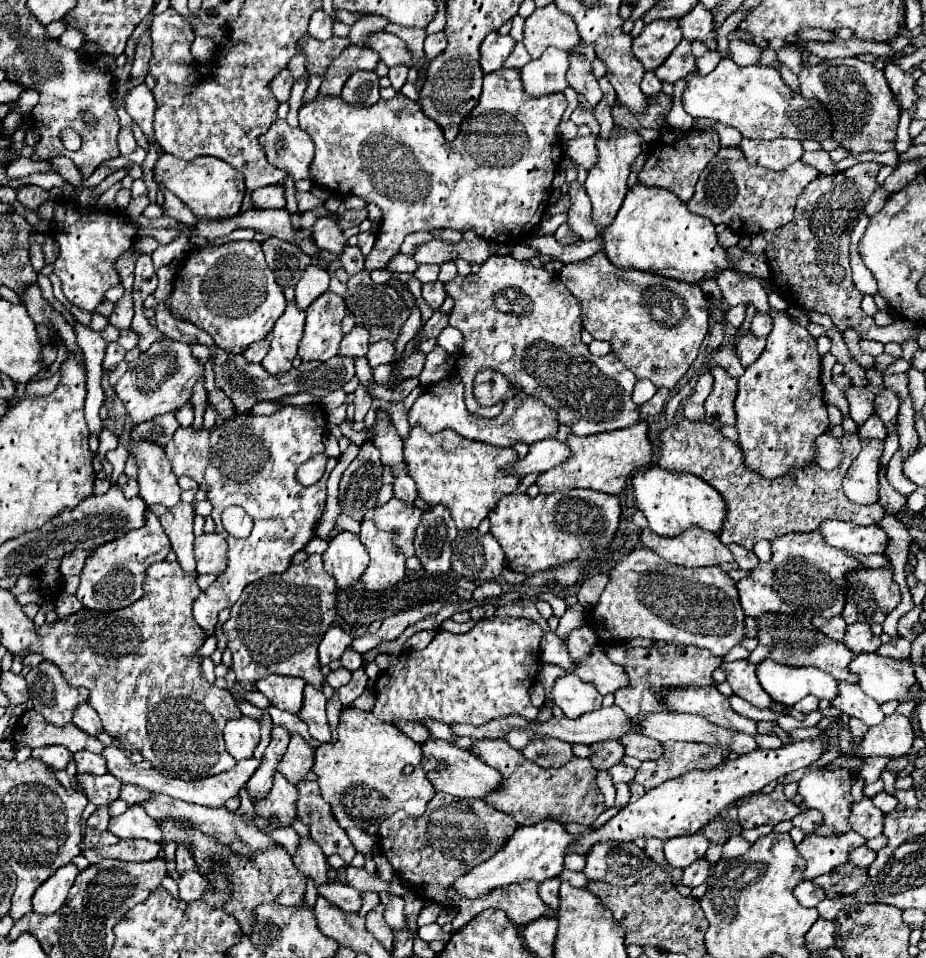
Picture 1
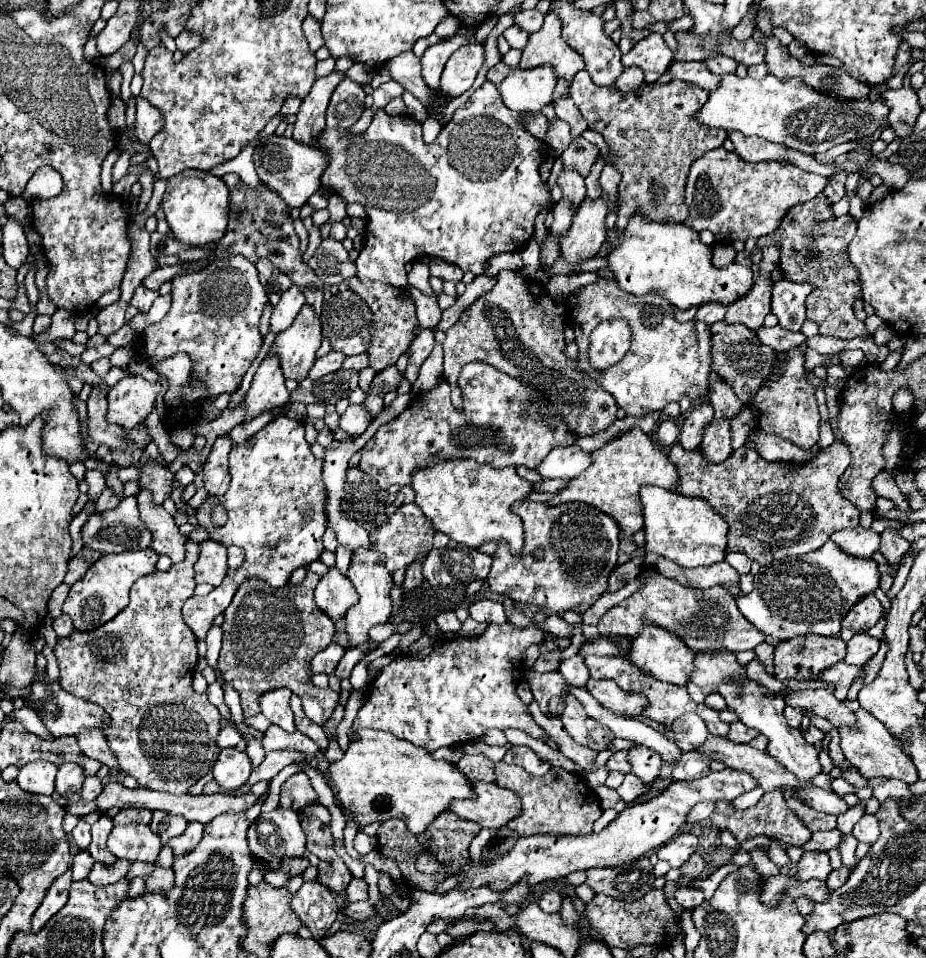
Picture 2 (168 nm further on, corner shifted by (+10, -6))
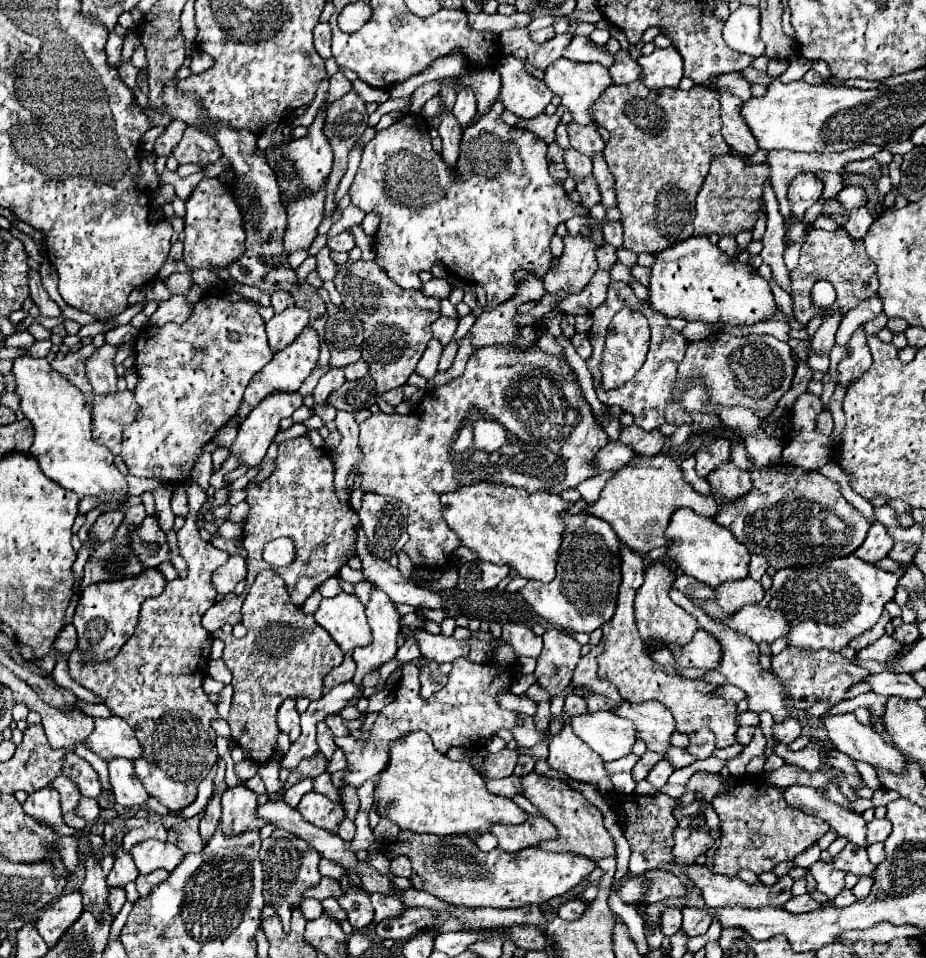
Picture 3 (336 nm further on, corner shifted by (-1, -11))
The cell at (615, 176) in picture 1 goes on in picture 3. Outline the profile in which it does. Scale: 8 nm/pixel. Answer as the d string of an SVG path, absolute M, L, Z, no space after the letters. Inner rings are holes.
M591 236L563 237L564 249L559 268L543 276L545 290L555 294L559 290L579 292L597 272L597 250L599 246Z

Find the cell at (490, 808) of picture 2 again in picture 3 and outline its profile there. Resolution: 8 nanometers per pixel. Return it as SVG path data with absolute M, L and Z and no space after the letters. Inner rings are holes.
M529 814L529 818L519 826L491 824L491 834L497 836L501 850L513 852L527 846L537 846L541 840L555 838L555 826L551 826L551 822L547 822L543 816Z

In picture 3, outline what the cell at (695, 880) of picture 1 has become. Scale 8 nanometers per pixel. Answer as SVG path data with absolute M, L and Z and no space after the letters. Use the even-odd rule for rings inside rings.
M683 908L683 930L689 936L701 936L711 926L711 916L703 908Z

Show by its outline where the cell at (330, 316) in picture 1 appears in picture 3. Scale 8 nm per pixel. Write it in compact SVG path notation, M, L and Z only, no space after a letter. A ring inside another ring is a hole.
M305 326L303 332L295 338L295 342L291 342L287 348L279 350L271 362L259 372L255 374L255 378L251 378L249 386L247 386L247 394L243 396L243 406L239 408L239 422L245 420L245 416L261 402L263 396L271 394L271 392L295 392L301 388L301 384L305 382L305 378L311 374L311 370L315 368L319 360L319 336L311 326Z

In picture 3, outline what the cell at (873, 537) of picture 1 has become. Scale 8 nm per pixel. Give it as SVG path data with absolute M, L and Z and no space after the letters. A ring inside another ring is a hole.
M873 522L873 526L867 532L867 538L863 540L863 544L855 550L855 556L865 560L865 562L879 562L881 558L885 558L891 548L893 548L893 538L887 534L887 528L881 522Z

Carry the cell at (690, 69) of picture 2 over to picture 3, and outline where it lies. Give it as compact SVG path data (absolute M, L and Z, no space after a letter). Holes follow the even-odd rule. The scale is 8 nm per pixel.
M729 72L729 74L713 76L711 82L715 82L715 88L719 92L729 92L733 96L739 96L741 100L751 98L751 84L747 80L743 80L739 72Z

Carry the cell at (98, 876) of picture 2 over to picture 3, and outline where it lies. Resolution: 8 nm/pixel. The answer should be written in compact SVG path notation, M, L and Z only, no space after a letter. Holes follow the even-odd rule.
M109 886L109 906L111 906L111 914L117 916L117 912L121 910L121 906L125 904L125 890L121 886Z

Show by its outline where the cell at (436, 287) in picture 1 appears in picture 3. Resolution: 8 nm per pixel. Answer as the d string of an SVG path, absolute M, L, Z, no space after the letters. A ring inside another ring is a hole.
M441 316L441 318L437 318L437 320L431 324L433 336L435 336L443 346L447 346L447 344L451 342L455 328L457 328L457 318L445 318L445 316Z

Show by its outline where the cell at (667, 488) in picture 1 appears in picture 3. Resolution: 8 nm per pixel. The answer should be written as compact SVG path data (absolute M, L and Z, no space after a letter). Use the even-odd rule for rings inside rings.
M679 508L669 520L665 538L667 560L711 588L719 586L725 580L739 580L747 576L747 564L751 558L747 546L743 546L743 542L739 542L729 528L719 526L713 518L699 516L691 508Z

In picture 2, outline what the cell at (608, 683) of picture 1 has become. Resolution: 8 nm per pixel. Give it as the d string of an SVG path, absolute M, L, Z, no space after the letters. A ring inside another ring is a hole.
M590 679L586 689L604 709L620 717L638 717L648 707L648 699L644 699L642 693L624 693L614 681L608 679Z

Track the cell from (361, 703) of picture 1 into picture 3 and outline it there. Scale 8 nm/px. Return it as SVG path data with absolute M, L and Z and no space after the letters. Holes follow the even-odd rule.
M345 782L341 784L341 792L343 792L343 810L347 814L347 818L355 820L355 814L359 810L359 796L357 796L357 786L347 786Z

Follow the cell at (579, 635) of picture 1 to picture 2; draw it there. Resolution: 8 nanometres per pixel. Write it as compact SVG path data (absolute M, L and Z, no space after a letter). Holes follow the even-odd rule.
M574 655L574 657L566 659L560 665L560 673L568 681L568 685L574 685L574 687L586 687L588 679L590 679L590 673L588 673L588 669L584 665L582 655Z

